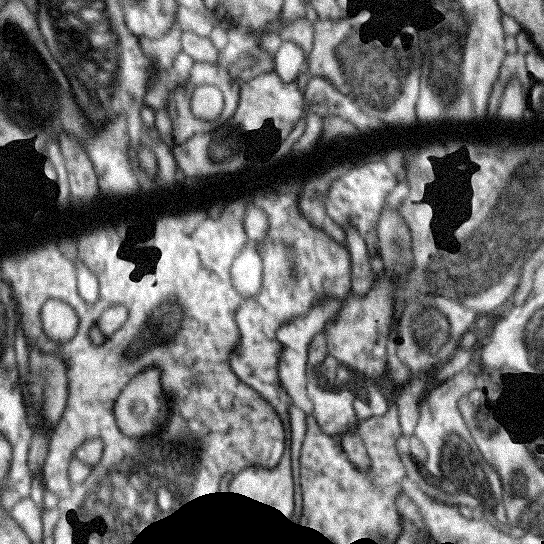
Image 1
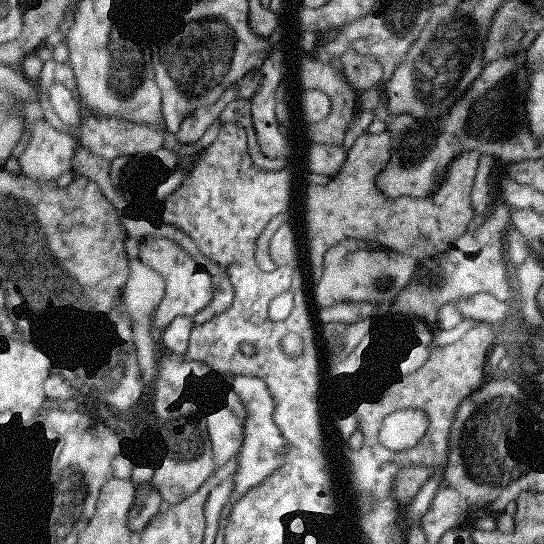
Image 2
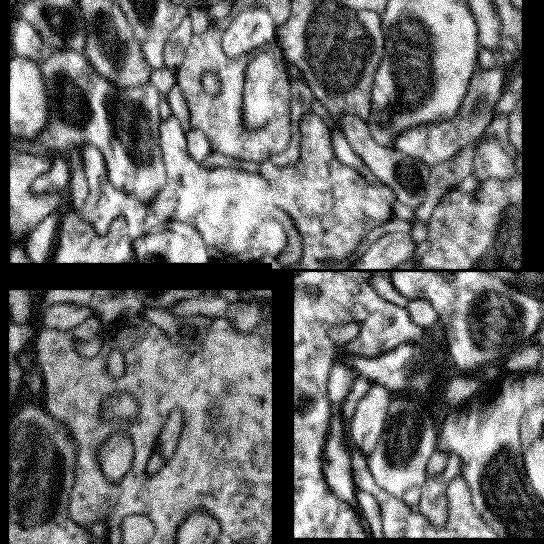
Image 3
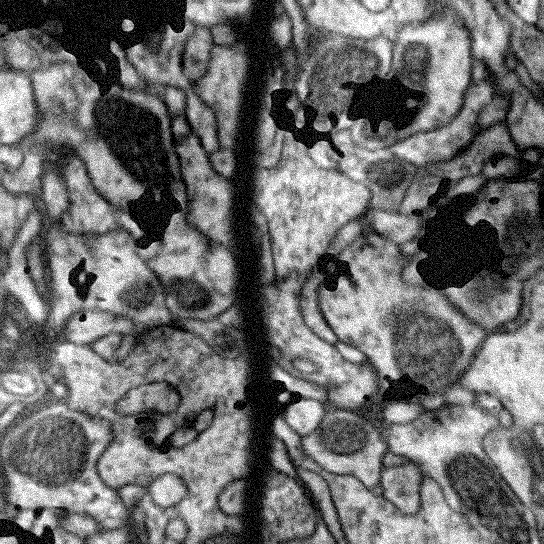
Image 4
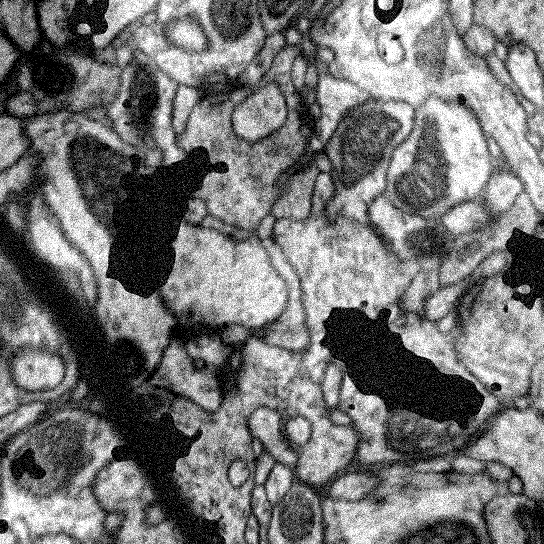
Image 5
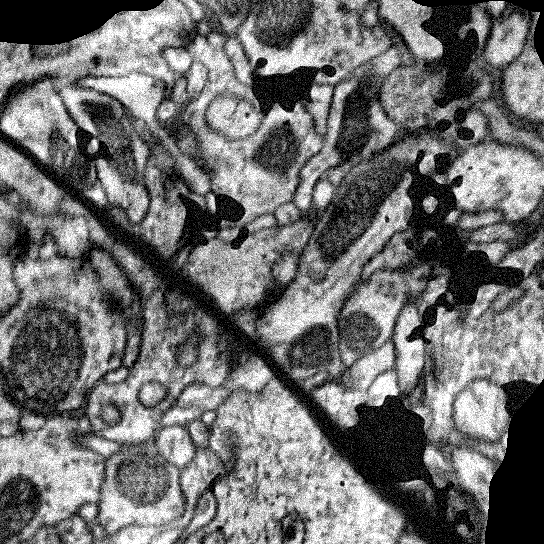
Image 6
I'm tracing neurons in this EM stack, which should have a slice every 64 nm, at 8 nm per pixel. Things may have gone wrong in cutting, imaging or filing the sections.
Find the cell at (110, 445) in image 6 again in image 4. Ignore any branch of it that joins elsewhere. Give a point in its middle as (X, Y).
(399, 412)

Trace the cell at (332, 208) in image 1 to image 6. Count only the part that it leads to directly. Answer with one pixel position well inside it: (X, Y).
(60, 341)

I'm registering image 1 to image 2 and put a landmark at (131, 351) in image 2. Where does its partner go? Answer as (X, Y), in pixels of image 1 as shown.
(405, 305)

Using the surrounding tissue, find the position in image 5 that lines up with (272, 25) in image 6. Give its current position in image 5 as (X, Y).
(240, 21)

